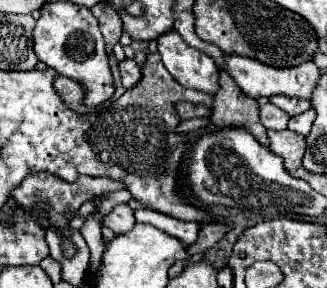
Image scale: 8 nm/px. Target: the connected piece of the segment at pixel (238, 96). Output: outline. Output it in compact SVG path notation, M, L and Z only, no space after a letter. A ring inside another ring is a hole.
M219 70L219 90L213 96L213 112L211 112L209 131L221 126L243 126L247 128L263 146L267 146L267 130L259 122L259 104L255 98L243 94L233 78Z

